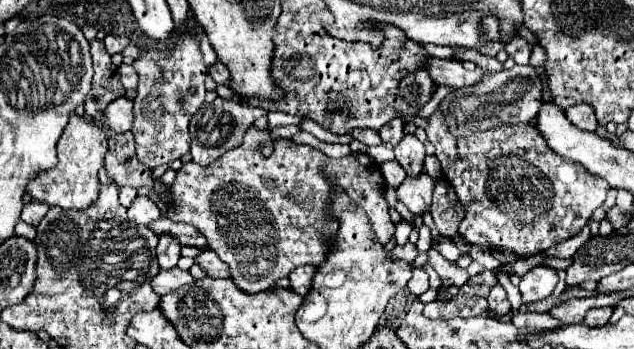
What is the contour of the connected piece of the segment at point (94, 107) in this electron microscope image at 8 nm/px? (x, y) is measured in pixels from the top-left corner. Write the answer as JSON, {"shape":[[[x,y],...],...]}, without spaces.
{"shape":[[[91,42],[91,56],[93,56],[93,82],[91,90],[85,98],[85,114],[93,120],[101,120],[107,104],[119,96],[125,96],[125,88],[117,76],[117,68],[111,64],[111,56],[105,52],[103,42]]]}

